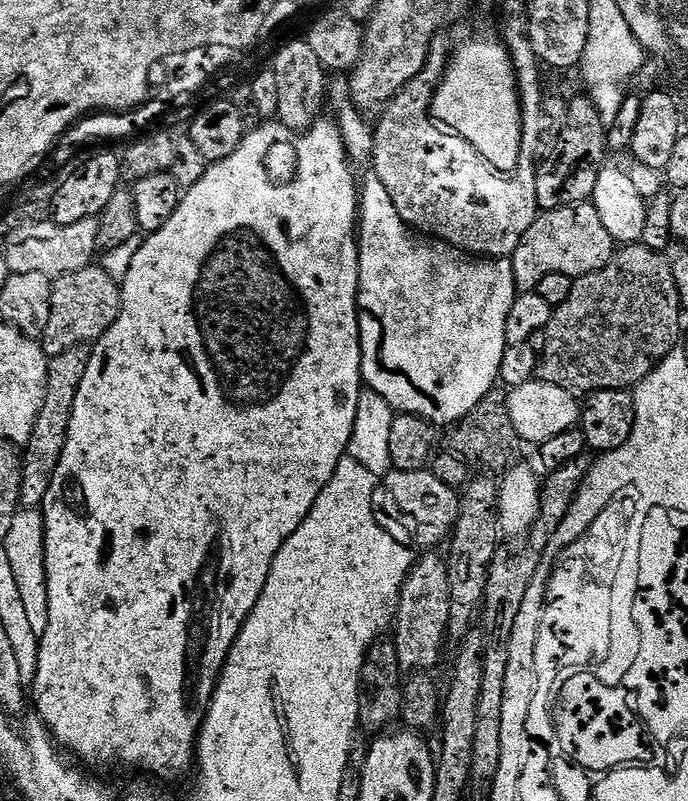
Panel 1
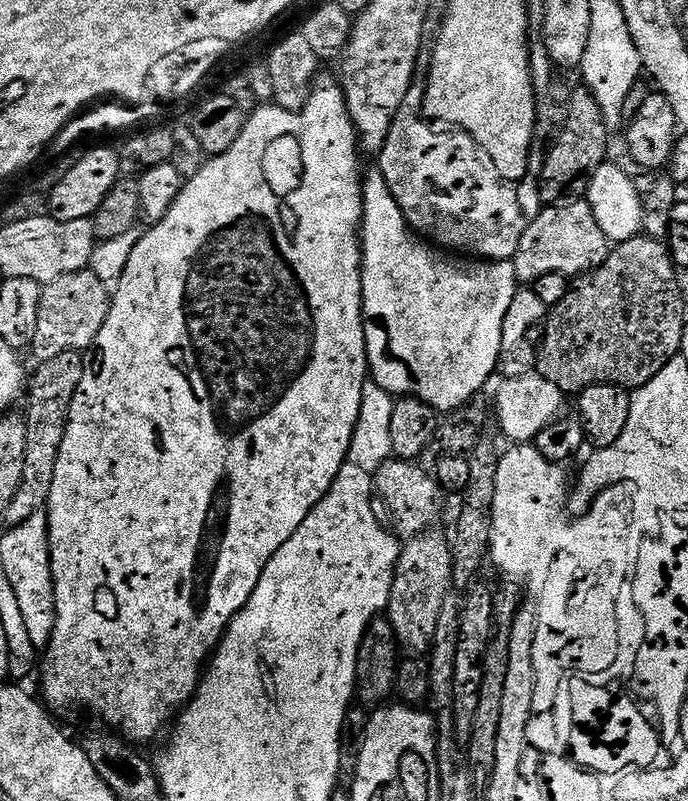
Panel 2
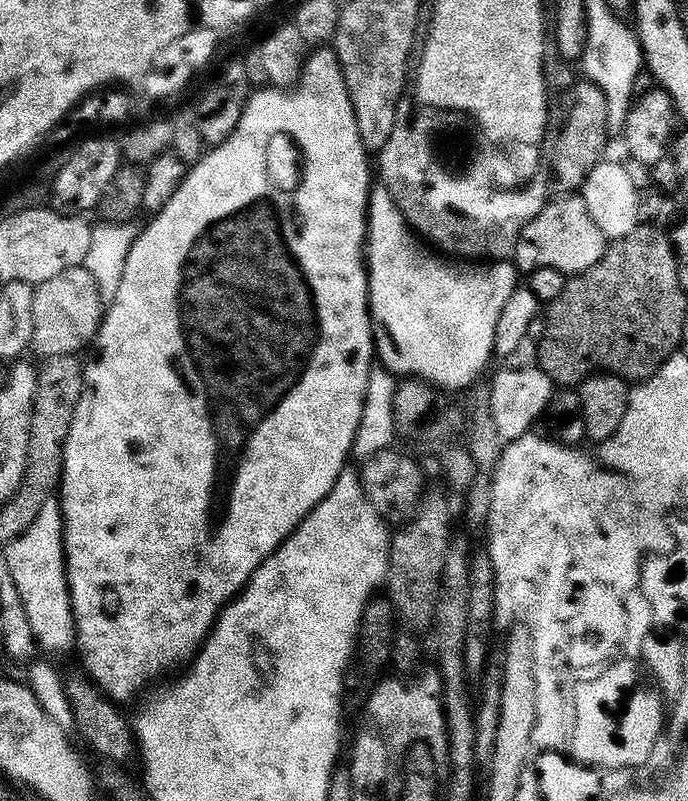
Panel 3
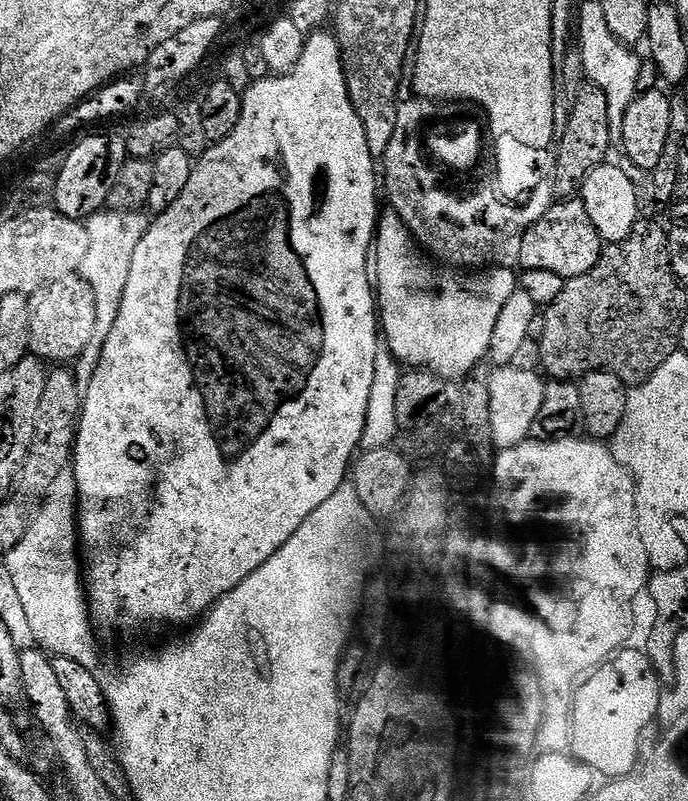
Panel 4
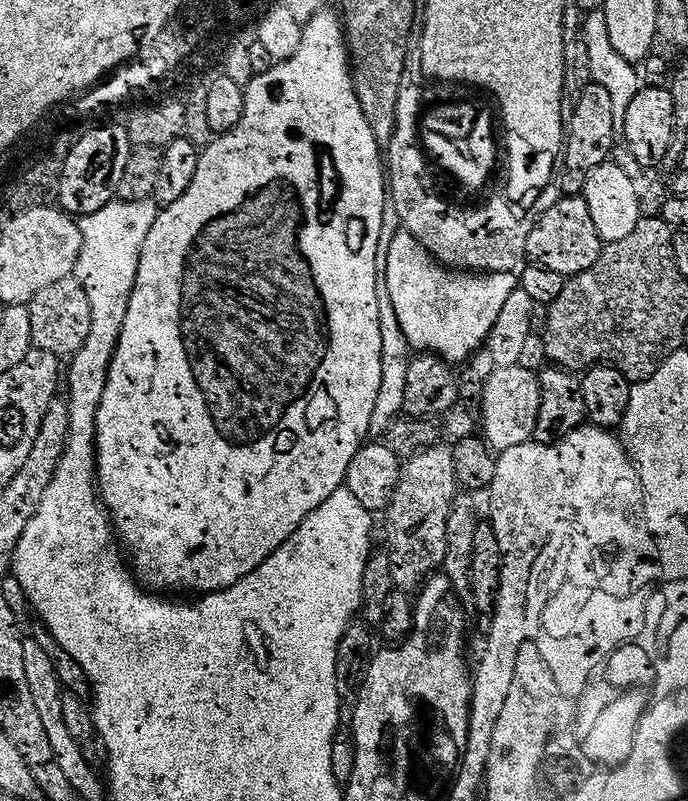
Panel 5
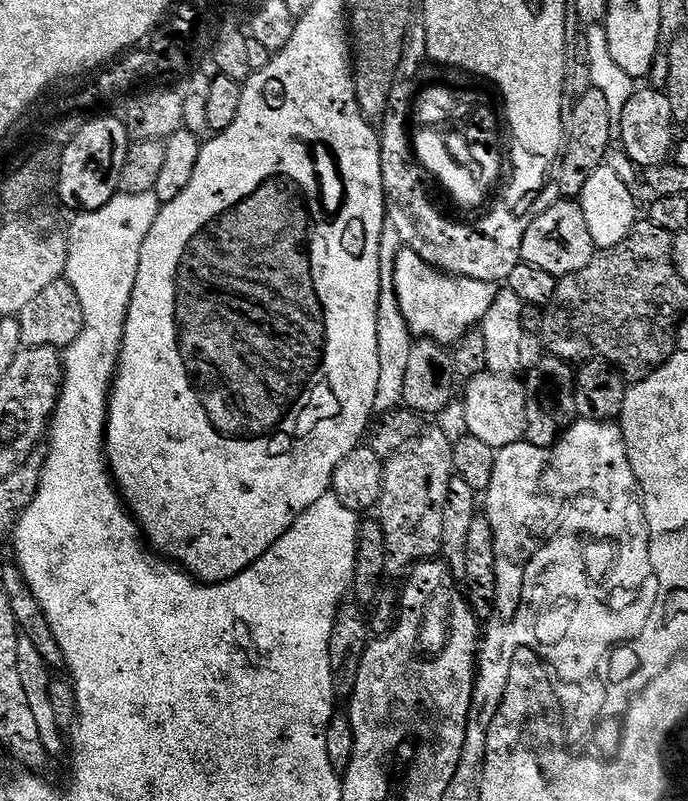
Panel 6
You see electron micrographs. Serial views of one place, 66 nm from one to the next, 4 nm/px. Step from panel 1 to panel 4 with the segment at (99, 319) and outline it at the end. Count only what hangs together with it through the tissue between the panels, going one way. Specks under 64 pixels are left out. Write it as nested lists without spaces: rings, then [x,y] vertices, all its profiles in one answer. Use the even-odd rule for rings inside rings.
[[[78,274],[55,280],[28,296],[29,353],[42,362],[64,364],[79,359],[94,337],[97,308],[93,291]]]

